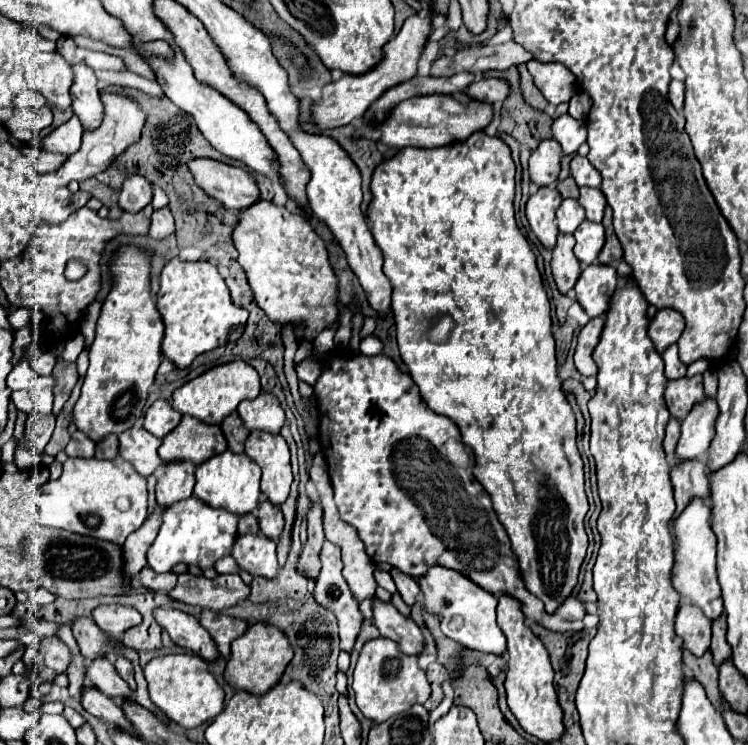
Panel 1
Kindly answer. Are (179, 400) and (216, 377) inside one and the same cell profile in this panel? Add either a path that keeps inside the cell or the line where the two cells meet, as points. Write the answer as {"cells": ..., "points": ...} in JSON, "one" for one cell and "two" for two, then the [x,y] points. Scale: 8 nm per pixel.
{"cells":"one","points":[[197,408]]}

